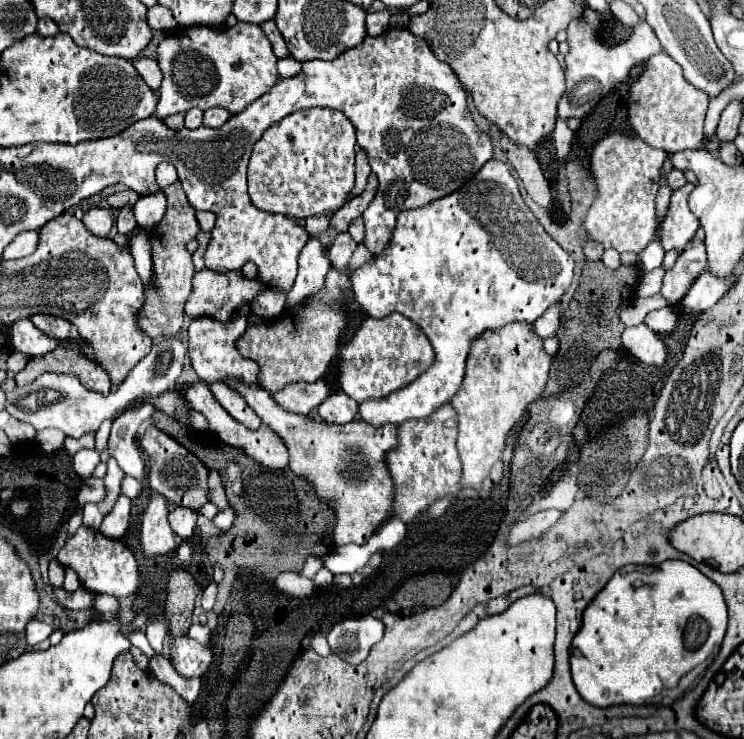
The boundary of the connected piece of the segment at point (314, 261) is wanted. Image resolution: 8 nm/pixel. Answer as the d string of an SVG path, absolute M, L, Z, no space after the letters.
M310 237L298 257L298 277L292 285L292 289L288 291L286 309L292 309L292 307L304 303L316 291L320 291L328 269L330 269L330 259L328 259L326 247L316 237Z

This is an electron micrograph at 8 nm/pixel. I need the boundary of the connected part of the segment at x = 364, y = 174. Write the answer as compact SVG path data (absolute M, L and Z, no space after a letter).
M358 147L358 149L356 149L356 189L352 191L354 195L360 195L360 193L364 191L370 173L372 173L372 169L370 169L370 165L368 165L366 151Z

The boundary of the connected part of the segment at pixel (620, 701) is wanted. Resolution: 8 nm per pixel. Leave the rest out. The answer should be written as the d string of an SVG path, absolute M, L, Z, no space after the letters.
M664 561L650 573L616 573L586 607L580 627L582 631L578 631L572 641L570 665L574 685L582 699L596 707L650 705L660 699L666 689L674 689L688 671L708 661L708 657L720 647L726 625L728 609L720 595L720 587L686 561Z

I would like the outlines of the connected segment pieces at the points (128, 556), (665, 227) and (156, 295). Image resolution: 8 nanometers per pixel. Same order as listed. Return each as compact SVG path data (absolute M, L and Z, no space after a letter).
M80 527L60 549L58 559L62 565L70 565L78 573L82 585L92 593L106 593L120 599L136 595L142 587L142 573L132 551L122 541L104 537L96 529Z
M686 183L670 197L668 215L664 217L660 227L660 243L664 251L682 251L700 227L700 221L696 219L696 215L692 215L688 207L688 195L692 189L694 185Z
M176 181L170 187L166 187L168 197L168 213L150 232L152 245L152 260L154 271L154 289L146 291L146 303L140 313L138 325L140 329L150 337L176 337L176 333L182 327L184 319L184 303L190 295L190 281L194 275L194 263L192 253L186 249L186 245L196 239L200 233L200 225L196 221L196 211L188 203L182 183Z

